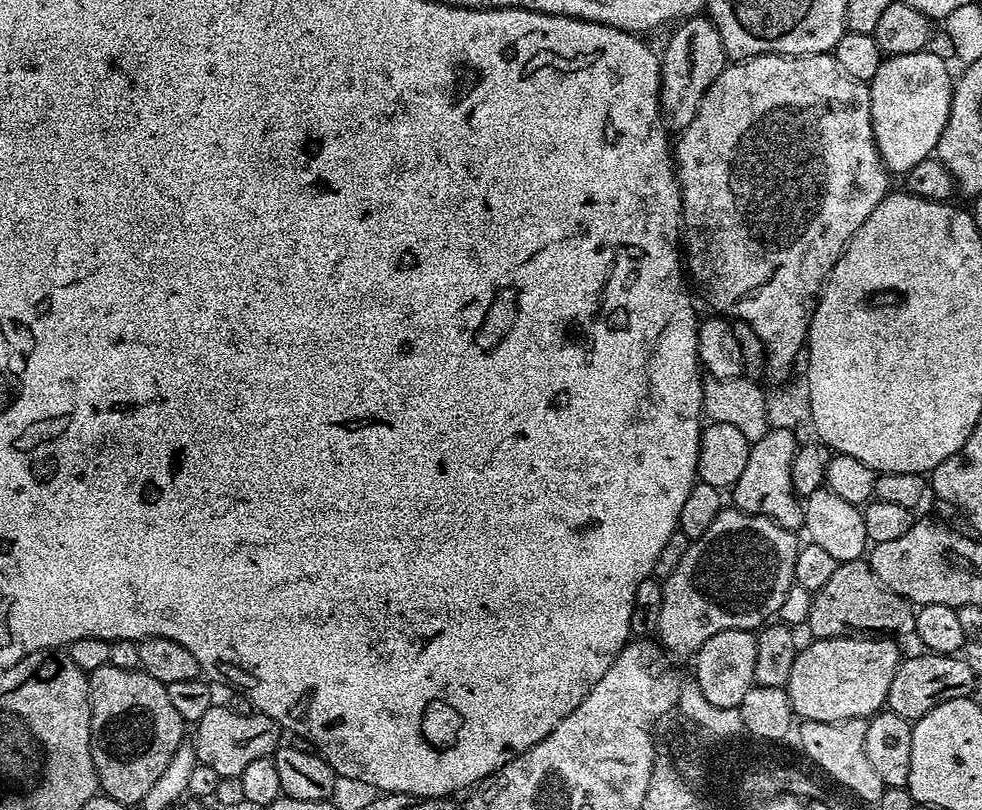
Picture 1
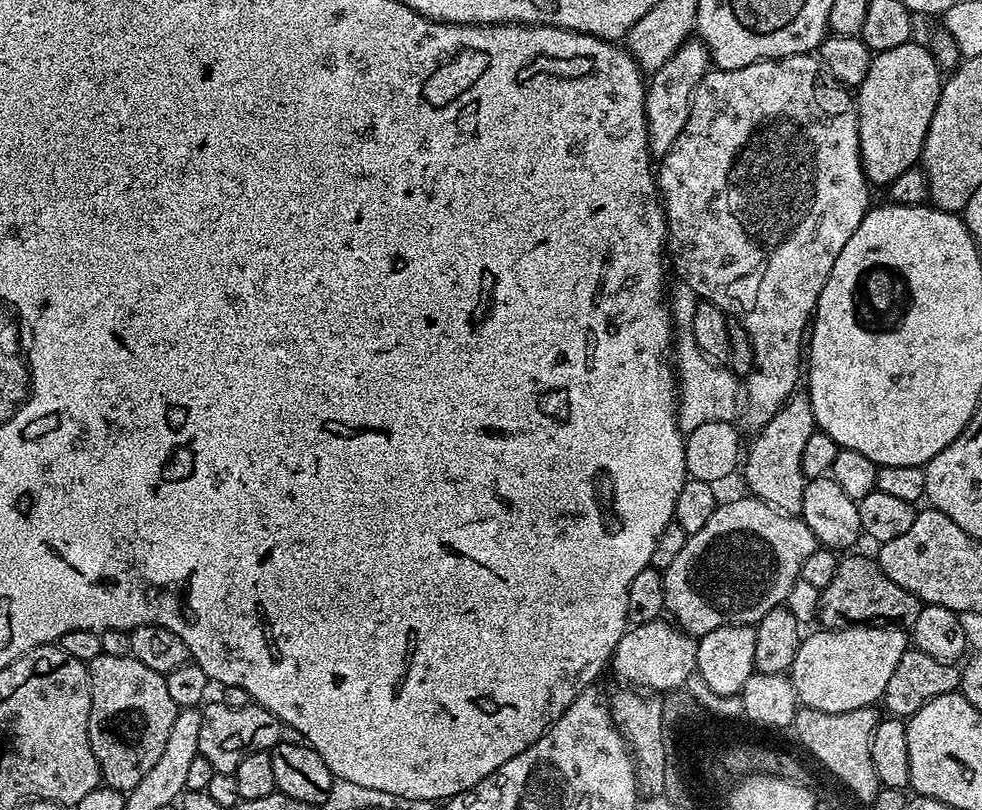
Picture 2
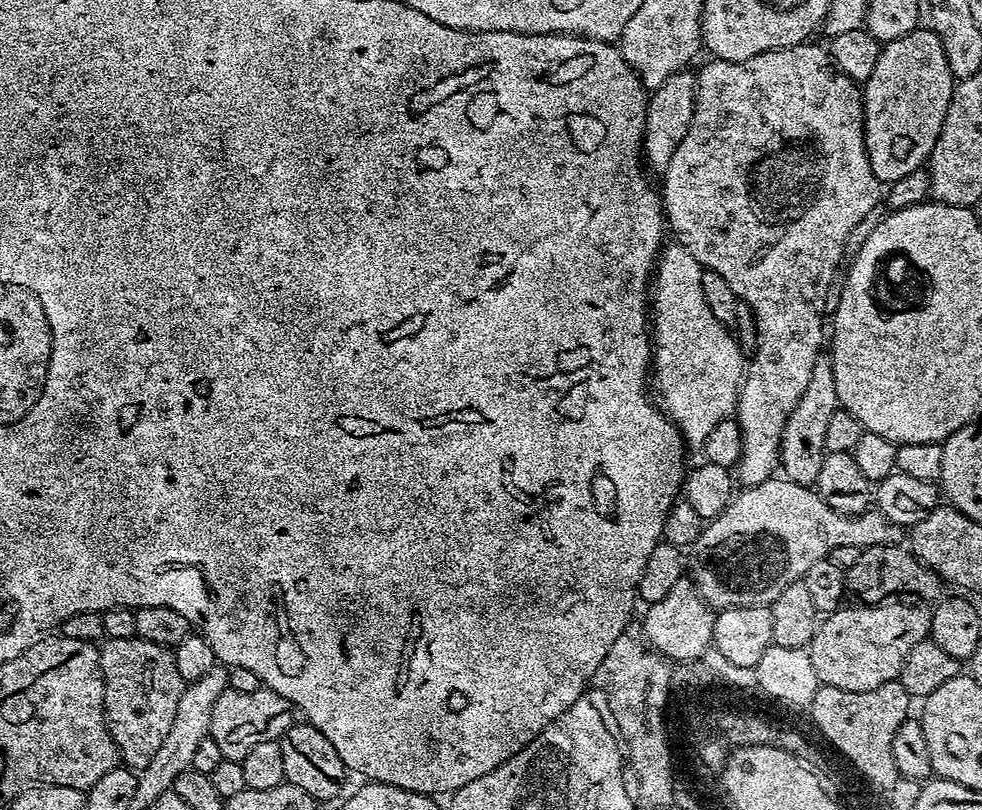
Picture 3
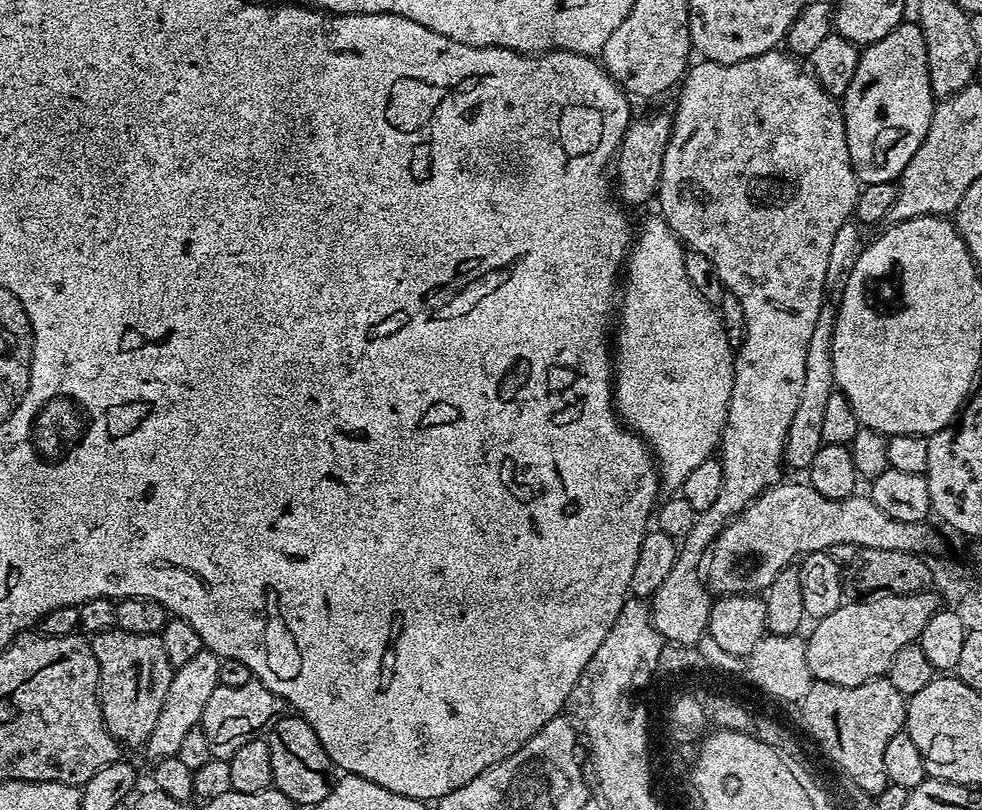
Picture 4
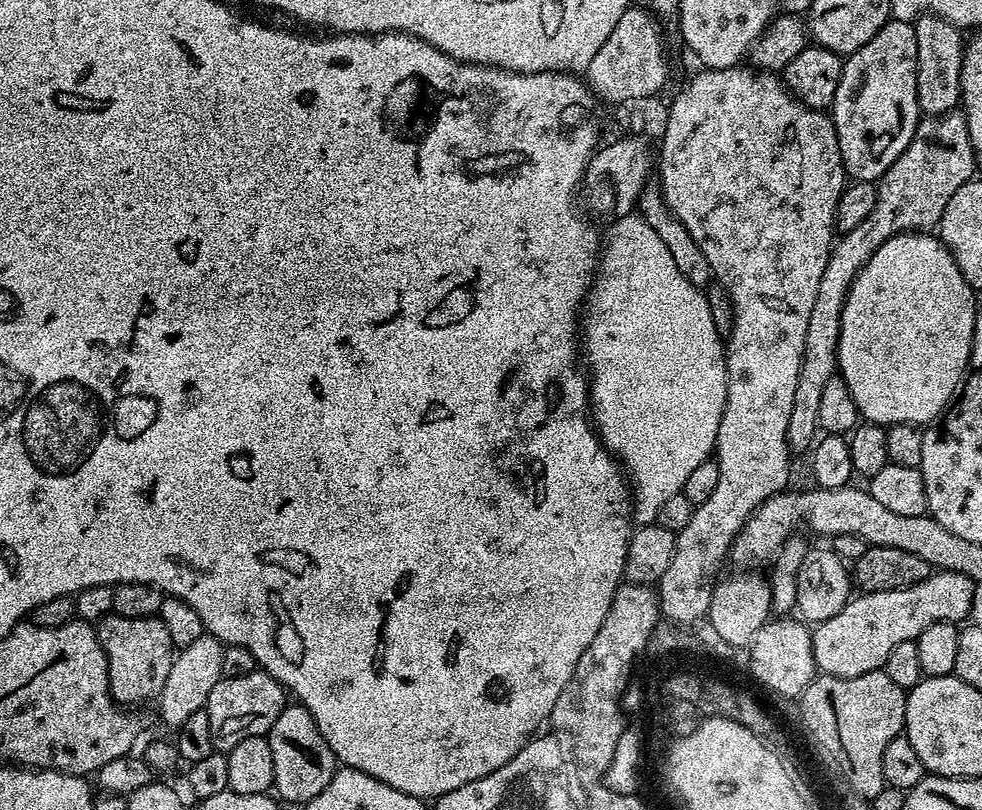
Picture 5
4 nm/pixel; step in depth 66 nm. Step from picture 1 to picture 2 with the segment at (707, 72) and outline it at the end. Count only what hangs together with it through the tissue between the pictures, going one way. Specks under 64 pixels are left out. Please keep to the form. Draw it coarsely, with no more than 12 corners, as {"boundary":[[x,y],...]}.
{"boundary":[[689,38],[644,95],[648,150],[663,158],[682,134],[708,47]]}

